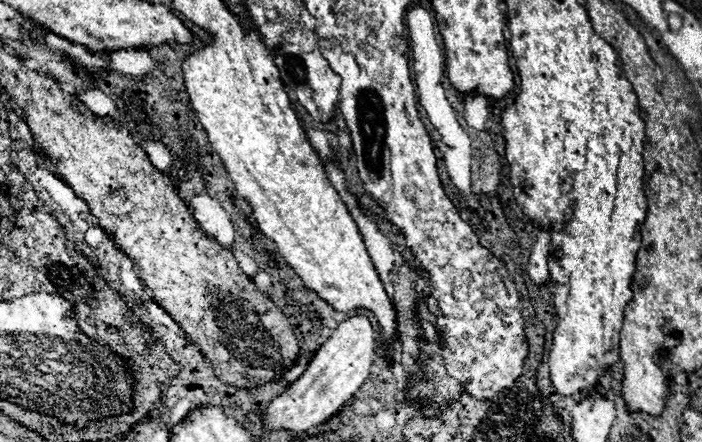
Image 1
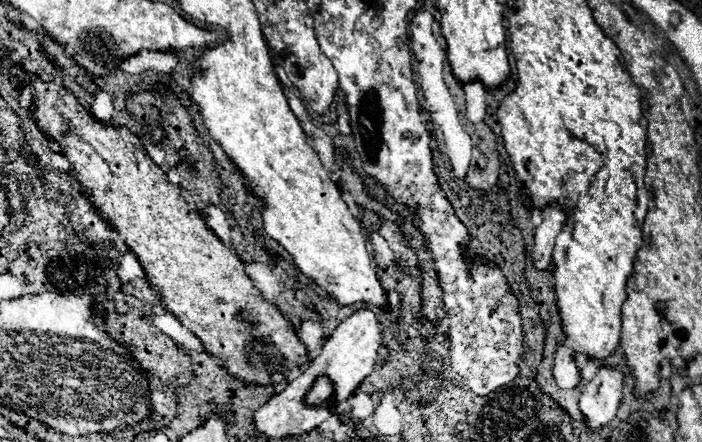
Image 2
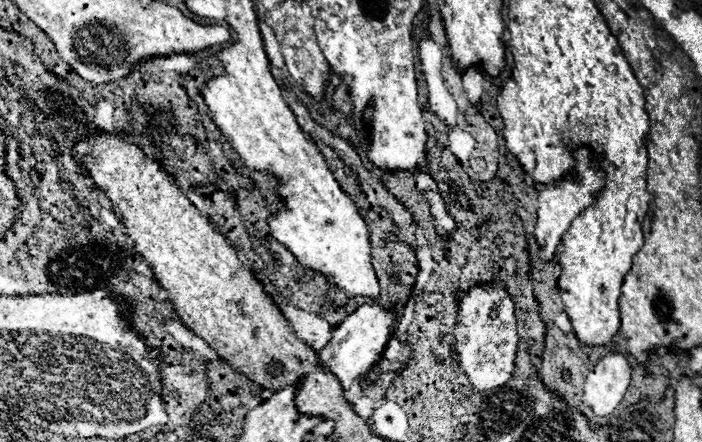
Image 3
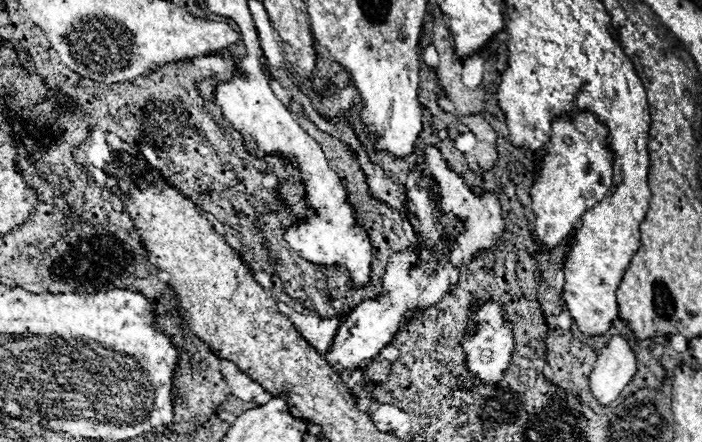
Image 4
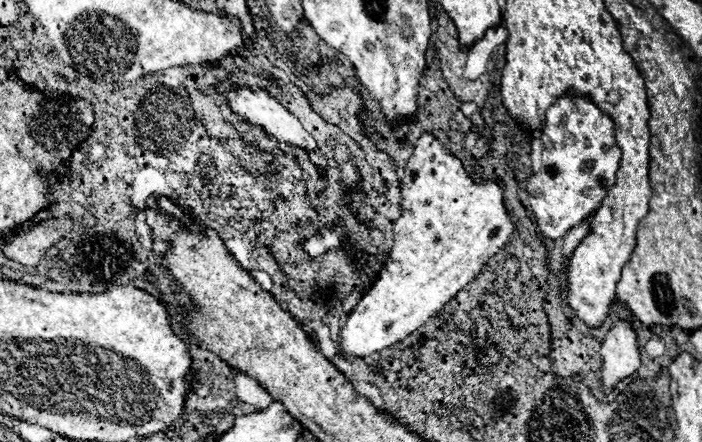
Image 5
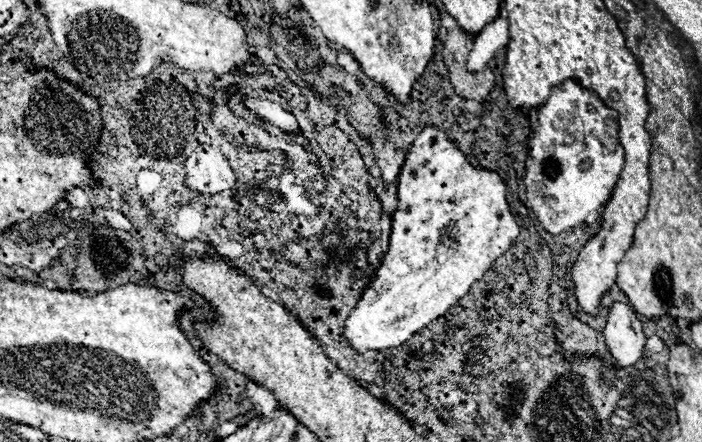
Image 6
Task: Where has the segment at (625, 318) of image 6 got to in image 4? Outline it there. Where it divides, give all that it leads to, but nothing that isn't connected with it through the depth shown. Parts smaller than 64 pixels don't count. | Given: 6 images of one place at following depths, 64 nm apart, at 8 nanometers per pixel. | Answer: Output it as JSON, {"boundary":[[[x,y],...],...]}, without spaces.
{"boundary":[[[612,336],[590,372],[590,394],[608,408],[636,374],[636,358],[626,338]]]}

